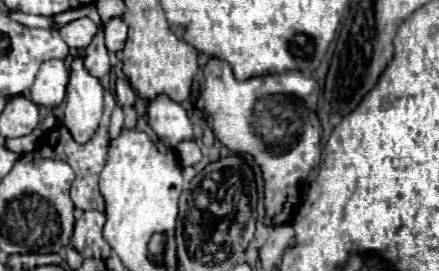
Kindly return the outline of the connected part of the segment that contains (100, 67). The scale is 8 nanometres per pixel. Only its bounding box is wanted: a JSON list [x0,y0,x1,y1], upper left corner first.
[84,27,110,77]

